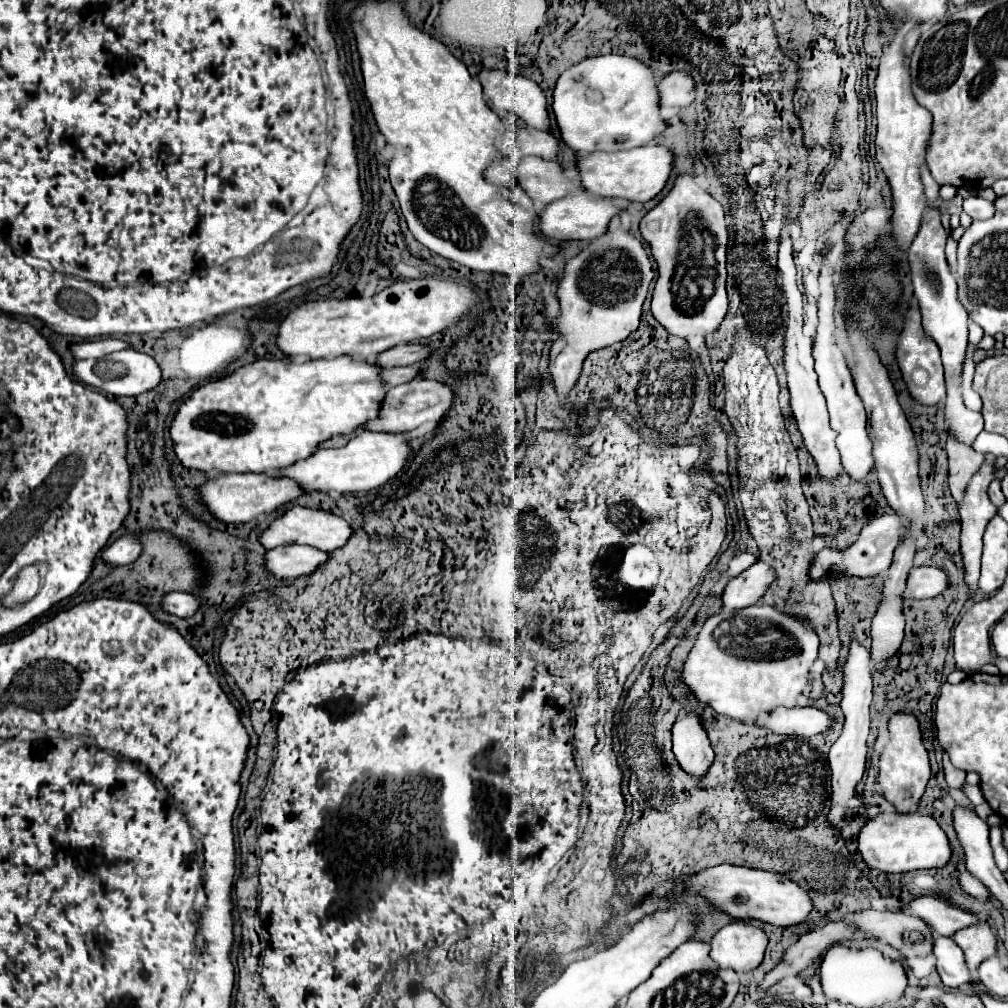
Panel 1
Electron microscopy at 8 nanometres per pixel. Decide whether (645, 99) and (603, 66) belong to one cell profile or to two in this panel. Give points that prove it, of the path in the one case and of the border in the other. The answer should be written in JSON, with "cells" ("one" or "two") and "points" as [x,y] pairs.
{"cells":"one","points":[[629,85]]}

